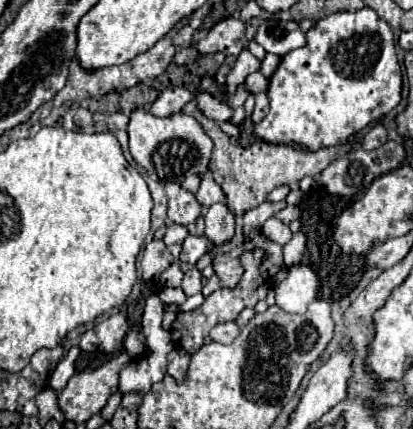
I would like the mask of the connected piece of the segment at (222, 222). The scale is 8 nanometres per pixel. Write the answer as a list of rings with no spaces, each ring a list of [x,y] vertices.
[[[214,204],[206,212],[206,230],[204,236],[212,244],[224,244],[230,242],[234,236],[234,216],[224,204]]]

